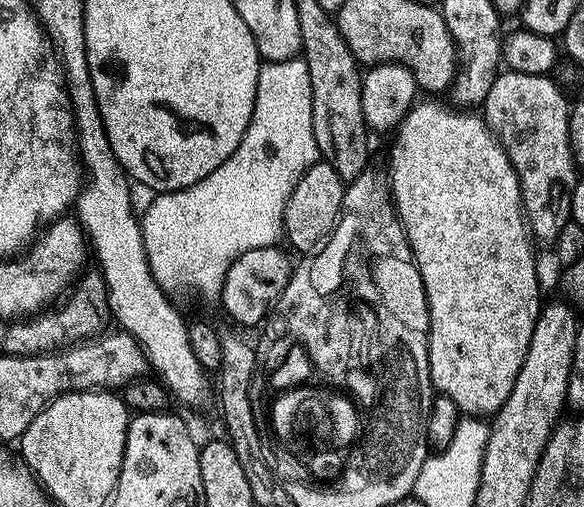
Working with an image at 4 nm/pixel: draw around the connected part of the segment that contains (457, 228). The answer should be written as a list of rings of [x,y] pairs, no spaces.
[[[420,101],[400,122],[394,135],[396,148],[392,151],[392,167],[390,166],[392,197],[396,205],[396,213],[400,216],[400,223],[404,226],[404,234],[408,236],[408,246],[412,248],[412,259],[422,277],[422,285],[426,289],[428,368],[433,388],[450,401],[454,401],[456,408],[465,416],[492,417],[502,409],[502,405],[510,397],[510,389],[514,389],[514,381],[518,381],[518,369],[522,369],[526,349],[530,349],[530,337],[534,333],[534,325],[542,310],[540,275],[536,272],[536,255],[532,252],[533,240],[530,238],[530,228],[524,218],[524,208],[520,201],[520,182],[512,162],[508,160],[495,135],[488,130],[487,123],[479,114],[465,113],[463,110],[448,107]]]

